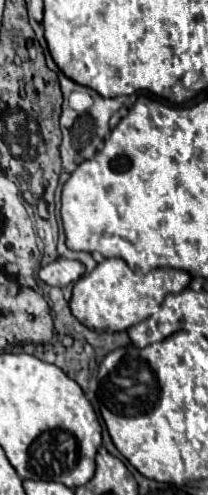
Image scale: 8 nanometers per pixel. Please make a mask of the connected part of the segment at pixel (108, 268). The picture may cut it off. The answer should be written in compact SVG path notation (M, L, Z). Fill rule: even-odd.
M106 258L90 274L82 276L74 284L70 310L90 330L120 332L148 318L152 314L152 308L162 304L166 294L188 288L190 280L192 276L186 270L176 268L156 268L148 274L138 276L128 268L128 264L122 258Z

